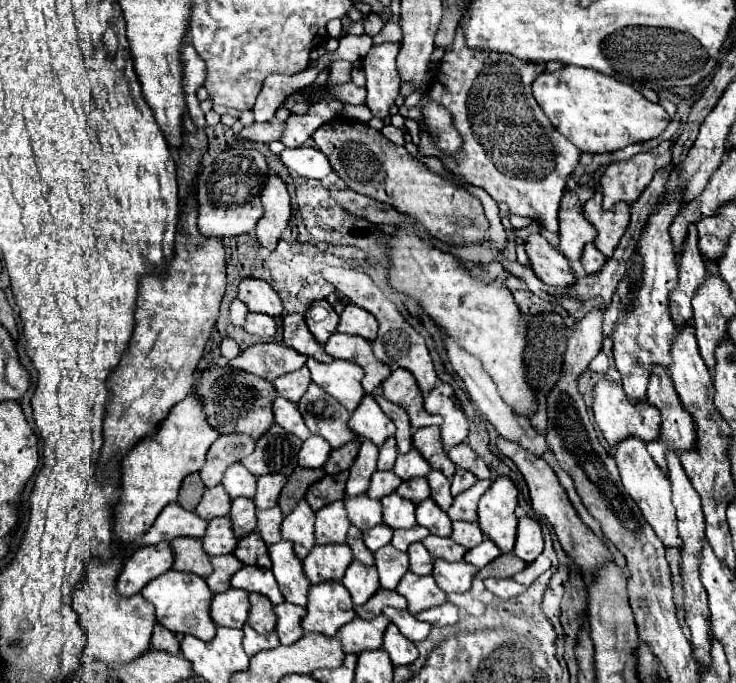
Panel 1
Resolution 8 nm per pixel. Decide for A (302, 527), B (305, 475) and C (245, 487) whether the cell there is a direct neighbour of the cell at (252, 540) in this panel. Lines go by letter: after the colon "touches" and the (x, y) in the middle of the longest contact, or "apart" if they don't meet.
A: apart
B: apart
C: apart

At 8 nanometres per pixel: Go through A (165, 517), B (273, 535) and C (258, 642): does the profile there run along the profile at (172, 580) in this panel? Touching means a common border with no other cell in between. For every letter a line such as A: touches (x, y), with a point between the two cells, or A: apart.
A: apart
B: apart
C: apart

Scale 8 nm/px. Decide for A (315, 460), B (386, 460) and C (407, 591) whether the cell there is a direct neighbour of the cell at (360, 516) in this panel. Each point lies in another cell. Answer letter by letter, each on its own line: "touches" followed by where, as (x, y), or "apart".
A: apart
B: apart
C: apart

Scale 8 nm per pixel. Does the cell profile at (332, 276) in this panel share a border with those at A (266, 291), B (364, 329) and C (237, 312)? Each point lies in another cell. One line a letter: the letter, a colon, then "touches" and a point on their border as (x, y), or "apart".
A: apart
B: touches (371, 314)
C: apart

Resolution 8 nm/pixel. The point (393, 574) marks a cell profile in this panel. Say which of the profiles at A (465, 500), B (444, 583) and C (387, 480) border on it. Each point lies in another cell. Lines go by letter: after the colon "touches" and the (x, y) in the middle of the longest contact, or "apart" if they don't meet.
A: apart
B: apart
C: apart

